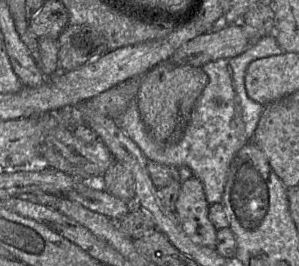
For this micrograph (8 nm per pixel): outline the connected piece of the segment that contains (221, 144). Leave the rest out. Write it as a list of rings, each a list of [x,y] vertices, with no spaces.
[[[268,35],[262,37],[253,47],[240,55],[222,58],[204,64],[202,69],[208,75],[208,83],[186,121],[181,139],[175,144],[160,145],[152,139],[141,118],[137,99],[132,101],[115,121],[127,136],[139,146],[149,161],[155,161],[173,169],[179,166],[188,166],[192,175],[202,182],[208,203],[210,205],[222,203],[231,162],[236,153],[244,145],[252,141],[256,126],[264,109],[262,104],[251,99],[247,94],[245,87],[246,70],[251,62],[265,57],[279,55],[282,52],[283,50],[275,37]]]

